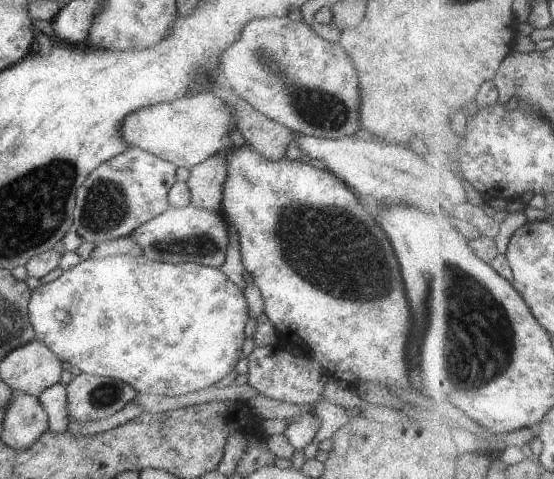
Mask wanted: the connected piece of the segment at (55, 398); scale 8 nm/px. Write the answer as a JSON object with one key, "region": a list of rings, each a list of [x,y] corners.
{"region":[[[57,382],[36,397],[48,415],[48,430],[54,434],[66,431],[66,386]]]}

